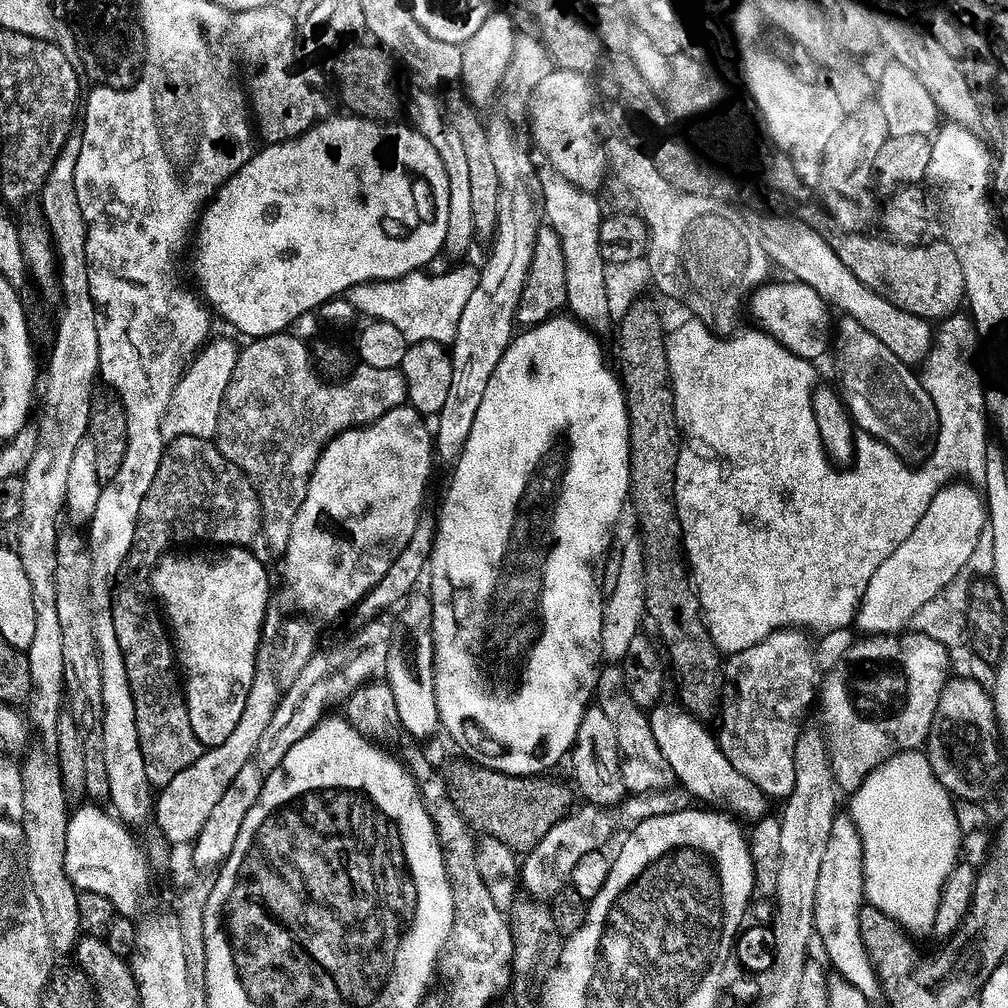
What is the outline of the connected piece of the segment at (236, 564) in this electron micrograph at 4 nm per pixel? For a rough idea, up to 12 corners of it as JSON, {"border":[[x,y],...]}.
{"border":[[255,551],[165,556],[150,588],[198,742],[256,677],[272,584]]}

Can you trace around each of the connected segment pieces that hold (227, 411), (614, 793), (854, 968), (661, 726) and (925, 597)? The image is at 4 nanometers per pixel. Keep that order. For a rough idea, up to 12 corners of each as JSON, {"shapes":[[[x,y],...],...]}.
{"shapes":[[[293,333],[241,349],[216,445],[282,558],[324,449],[403,407],[399,369],[325,384]],[[589,707],[572,747],[572,776],[589,805],[626,796],[618,734]],[[838,818],[822,858],[816,936],[839,979],[882,985],[860,934],[864,847]],[[657,707],[654,738],[671,775],[700,800],[755,822],[769,797],[734,770],[683,707]],[[940,489],[870,580],[854,624],[903,633],[973,557],[986,500]]]}

